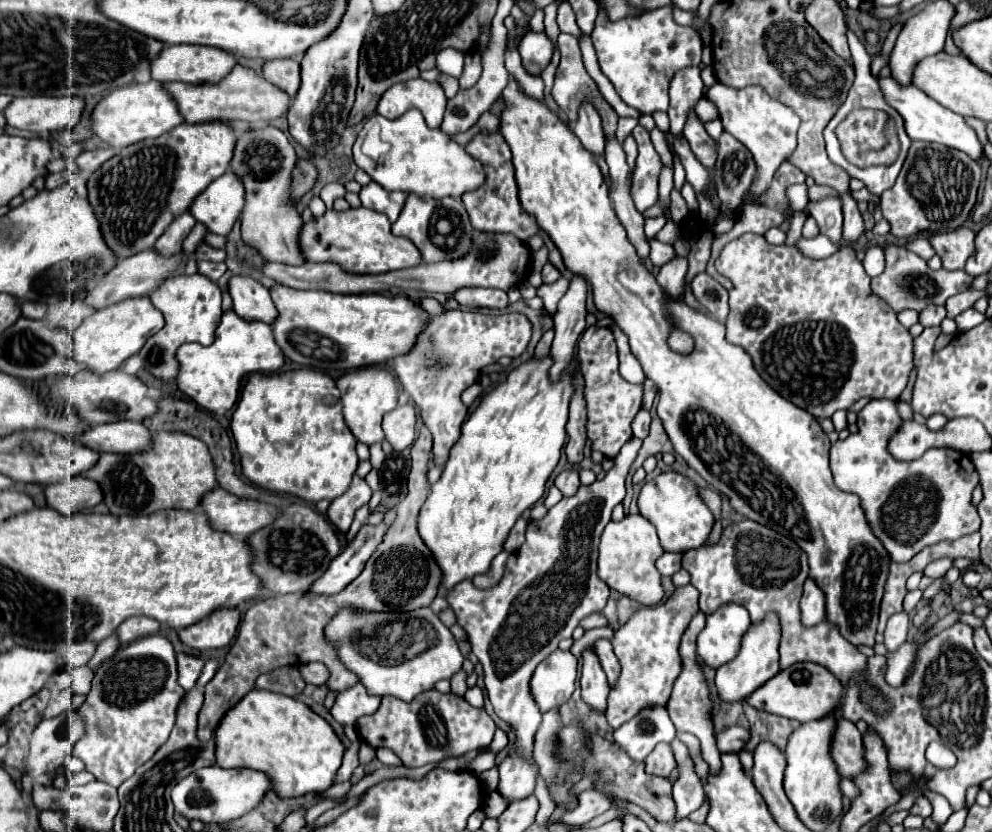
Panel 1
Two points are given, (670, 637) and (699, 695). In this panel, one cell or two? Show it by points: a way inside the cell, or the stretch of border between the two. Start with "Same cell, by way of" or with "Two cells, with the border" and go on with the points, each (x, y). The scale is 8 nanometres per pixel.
Two cells, with the border (666, 706), (672, 695), (674, 683), (683, 669), (683, 663), (679, 654), (682, 637), (690, 621), (699, 610)

